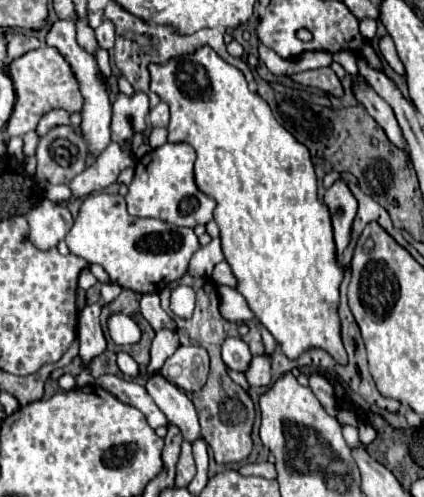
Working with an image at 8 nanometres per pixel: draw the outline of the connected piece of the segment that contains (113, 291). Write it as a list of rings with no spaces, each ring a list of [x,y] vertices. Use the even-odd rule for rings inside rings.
[[[112,279],[106,281],[106,283],[102,283],[102,301],[108,303],[108,301],[116,299],[120,295],[120,291],[122,291],[122,287],[116,281],[112,281]]]

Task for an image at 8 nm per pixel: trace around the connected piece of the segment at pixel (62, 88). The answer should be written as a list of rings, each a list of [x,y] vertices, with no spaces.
[[[46,45],[46,47],[24,53],[24,57],[16,57],[16,61],[8,65],[8,75],[14,81],[14,89],[16,89],[16,105],[6,125],[6,133],[10,137],[24,135],[36,129],[40,117],[44,117],[50,109],[64,109],[70,115],[82,113],[84,97],[80,93],[80,85],[66,57],[58,49],[52,49],[50,45]]]

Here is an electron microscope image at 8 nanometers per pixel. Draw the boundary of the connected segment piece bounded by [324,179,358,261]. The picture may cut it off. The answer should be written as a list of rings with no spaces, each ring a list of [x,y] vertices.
[[[338,179],[326,193],[324,193],[324,203],[328,205],[330,219],[332,219],[332,229],[334,229],[334,243],[336,243],[336,259],[342,261],[344,249],[350,243],[350,231],[352,223],[358,211],[358,201],[350,193],[348,185]]]

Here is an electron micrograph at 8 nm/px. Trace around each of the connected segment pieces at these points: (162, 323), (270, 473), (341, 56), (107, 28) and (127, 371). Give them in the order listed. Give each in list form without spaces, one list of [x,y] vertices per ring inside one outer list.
[[[144,293],[140,299],[140,313],[152,325],[154,331],[160,329],[176,329],[174,319],[160,307],[160,299],[156,293]]]
[[[258,463],[258,465],[242,465],[238,469],[242,475],[260,475],[266,479],[276,479],[274,463]]]
[[[342,50],[332,56],[333,61],[339,63],[348,74],[356,75],[358,73],[357,59],[353,52]]]
[[[104,19],[100,23],[100,27],[96,27],[96,39],[98,39],[98,45],[102,49],[112,49],[114,47],[114,25],[112,25],[112,21]]]
[[[124,351],[118,353],[118,367],[126,377],[140,377],[140,365]]]

